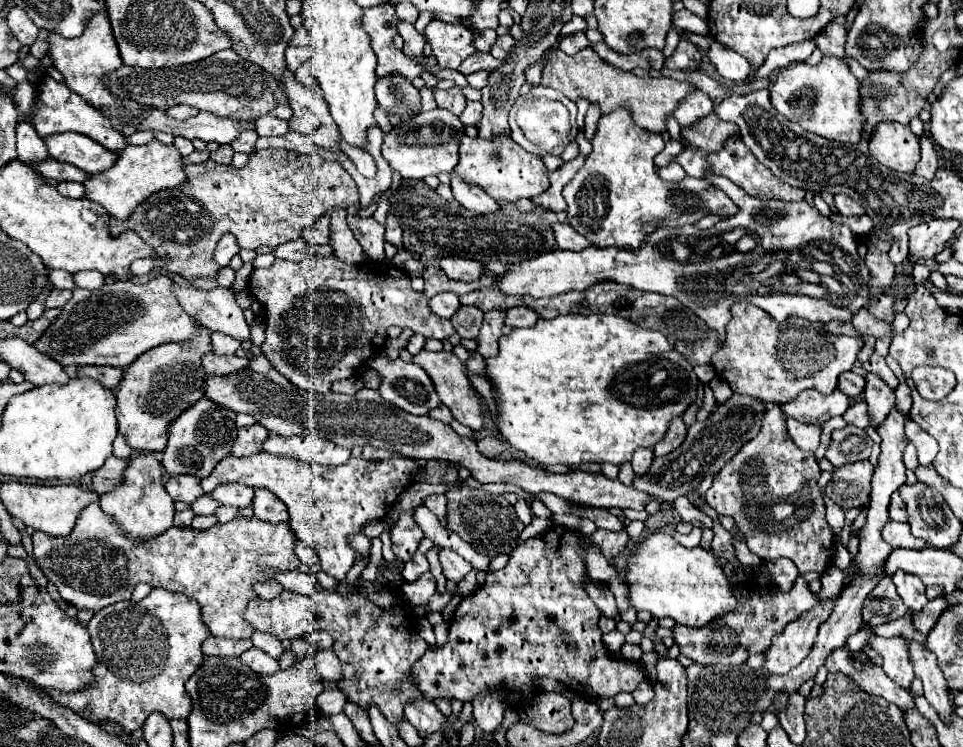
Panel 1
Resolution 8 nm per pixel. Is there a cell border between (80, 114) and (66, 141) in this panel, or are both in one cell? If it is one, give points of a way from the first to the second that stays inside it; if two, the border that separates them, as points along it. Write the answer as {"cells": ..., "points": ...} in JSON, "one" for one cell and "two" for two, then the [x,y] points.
{"cells":"two","points":[[43,138],[51,136],[51,134],[61,134],[61,132],[78,132],[92,138],[95,142],[99,142],[107,150]]}

